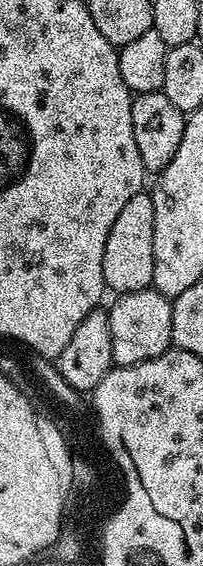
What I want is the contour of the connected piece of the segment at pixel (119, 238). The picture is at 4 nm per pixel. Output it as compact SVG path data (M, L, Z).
M146 191L133 194L129 203L117 214L109 242L105 242L103 283L112 293L136 292L152 287L153 278L153 198Z

